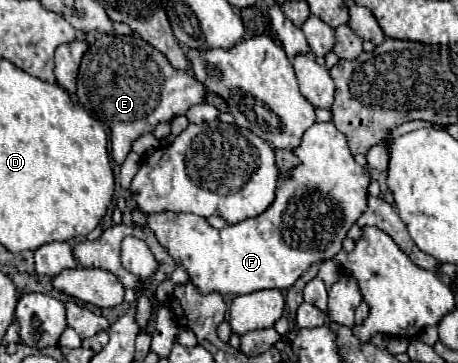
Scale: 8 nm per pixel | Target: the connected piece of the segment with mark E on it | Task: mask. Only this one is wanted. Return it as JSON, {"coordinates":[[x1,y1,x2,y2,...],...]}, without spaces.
{"coordinates":[[98,35,90,43,86,55,82,57,80,73,78,73,78,101,80,105,94,115,94,119,102,121,110,129,110,143,112,143,112,157,118,165,124,163,126,155,130,153,130,145,138,135,150,133,158,123,172,123,178,115,184,115,192,105,204,103,206,99,206,85,202,85,192,71,192,65,188,69,178,71,170,65,170,61,154,49,150,43,140,39,140,35]]}

